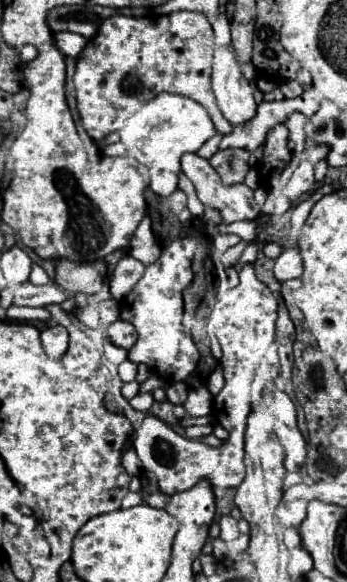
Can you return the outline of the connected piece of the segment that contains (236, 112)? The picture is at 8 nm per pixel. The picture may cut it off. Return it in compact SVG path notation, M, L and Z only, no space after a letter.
M219 49L213 59L213 93L229 123L243 125L255 115L253 87L243 77L233 49Z

